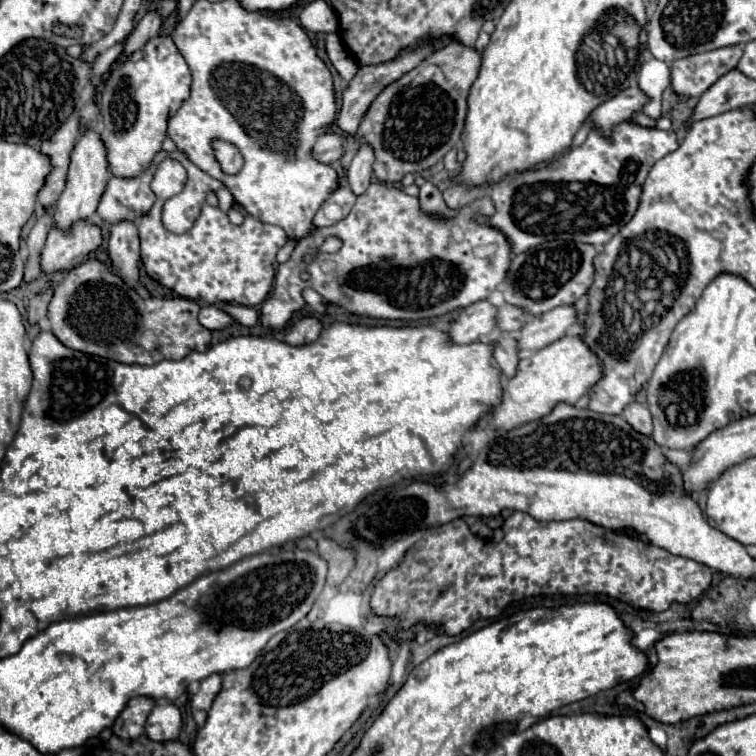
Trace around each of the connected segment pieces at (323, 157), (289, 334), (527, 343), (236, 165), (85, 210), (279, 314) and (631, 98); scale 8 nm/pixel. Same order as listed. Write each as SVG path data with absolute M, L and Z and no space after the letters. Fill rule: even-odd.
M326 133L318 137L314 145L314 157L322 163L334 163L346 153L346 139L338 133Z
M304 315L286 331L284 341L290 343L290 345L304 345L304 343L310 343L310 341L316 341L322 327L324 327L324 323L318 317Z
M562 305L558 309L546 311L542 315L532 317L522 327L522 337L518 341L520 349L542 349L560 337L564 337L566 329L578 321L574 305Z
M216 141L214 143L214 151L216 151L216 159L218 159L218 163L220 163L224 173L234 175L234 173L238 173L242 169L244 159L242 159L240 151L234 149L234 145L224 143L224 141Z
M84 131L80 141L76 143L76 147L72 149L72 157L70 157L70 167L68 167L68 179L66 179L66 187L60 195L60 199L56 201L56 211L54 211L54 221L58 229L62 231L70 231L70 227L78 221L88 221L94 213L96 207L100 203L100 197L106 189L106 183L110 179L108 173L108 161L106 161L106 149L98 137L96 131Z
M374 183L374 185L370 185L370 187L366 189L366 193L362 193L362 195L356 199L356 205L352 207L352 211L350 211L348 217L344 217L342 221L338 221L338 223L332 225L332 227L316 229L316 231L312 231L308 237L304 237L304 239L298 241L298 245L296 245L292 257L290 257L286 263L282 263L282 265L278 267L278 271L276 271L274 291L272 291L272 295L270 295L270 297L264 301L264 305L262 305L262 325L280 329L280 327L284 327L284 325L292 319L292 315L302 313L304 307L306 307L306 303L304 303L304 299L302 299L302 291L304 291L306 287L312 287L314 291L318 291L318 293L324 297L326 303L338 303L338 305L342 305L344 309L348 309L348 311L352 311L352 313L356 313L356 315L368 315L368 317L378 317L378 319L412 319L412 321L414 321L414 319L438 317L438 315L444 315L444 313L448 313L448 311L452 311L452 309L466 307L466 305L472 305L474 301L482 301L482 299L490 297L490 293L506 279L506 273L508 273L508 267L510 267L510 261L512 261L512 253L510 253L510 251L512 251L512 245L510 245L508 237L506 237L502 231L498 231L496 227L492 227L492 225L488 225L488 223L478 223L478 221L476 221L476 215L484 215L484 213L474 213L472 203L470 203L468 207L460 209L460 213L458 213L456 219L442 221L442 219L428 217L426 213L422 213L422 211L420 211L420 205L418 205L418 197L410 197L410 195L402 193L400 189L390 187L390 185L384 185L384 183ZM328 235L336 235L336 237L342 239L342 247L340 247L338 253L328 255L328 253L320 253L320 251L318 251L318 247L322 245L322 241L324 241ZM306 253L316 255L312 263L306 263L306 261L304 261L304 255L306 255ZM302 271L308 271L308 273L310 273L310 279L308 279L308 281L302 281L302 279L300 279L300 273L302 273Z
M630 87L612 97L610 101L604 101L594 109L590 119L596 123L596 129L600 129L604 135L610 135L610 129L622 121L628 121L636 111L640 111L650 99L640 91L640 87Z

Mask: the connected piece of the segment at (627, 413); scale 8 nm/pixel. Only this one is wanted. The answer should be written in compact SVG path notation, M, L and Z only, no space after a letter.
M634 401L624 409L622 415L626 417L626 421L630 421L630 425L634 429L638 429L638 433L652 435L652 417L650 417L650 411L648 411L648 405Z

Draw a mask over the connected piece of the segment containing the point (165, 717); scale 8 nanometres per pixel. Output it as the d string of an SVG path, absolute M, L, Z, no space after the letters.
M156 705L146 721L146 735L152 741L170 741L180 733L182 717L176 705Z

